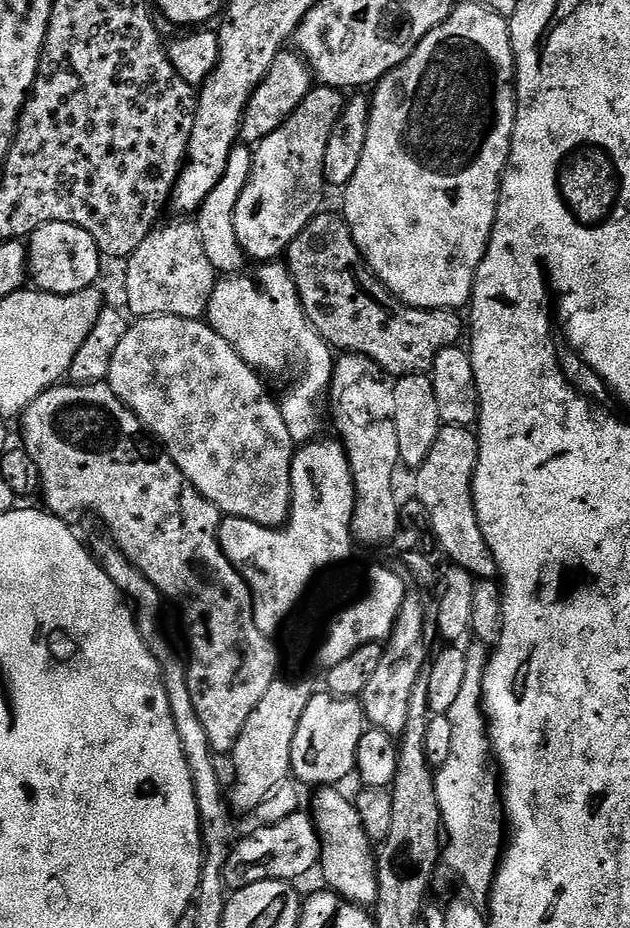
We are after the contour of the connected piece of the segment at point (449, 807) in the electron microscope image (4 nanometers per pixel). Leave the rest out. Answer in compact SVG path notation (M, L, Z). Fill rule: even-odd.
M473 639L471 643L466 648L466 678L462 682L462 690L447 714L451 727L450 758L435 769L434 775L442 828L446 833L443 863L452 867L453 874L473 892L473 897L487 897L506 847L506 817L502 792L498 787L498 772L494 767L492 741L488 738L488 725L482 707L484 671L488 665L490 645L478 639Z

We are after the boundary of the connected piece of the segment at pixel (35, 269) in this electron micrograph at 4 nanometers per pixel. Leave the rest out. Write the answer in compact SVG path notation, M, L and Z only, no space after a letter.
M46 222L27 237L26 247L27 275L37 289L56 295L74 295L93 287L99 281L102 253L94 238L86 234L82 226L74 226L70 222Z

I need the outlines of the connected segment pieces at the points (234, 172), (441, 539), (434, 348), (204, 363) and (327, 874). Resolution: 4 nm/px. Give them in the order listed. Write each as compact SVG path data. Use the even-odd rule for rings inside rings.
M238 144L231 150L227 159L226 173L214 190L210 190L210 198L202 202L199 212L195 213L194 221L201 231L202 243L206 248L206 255L210 258L217 273L236 274L246 264L246 257L238 242L238 234L234 234L234 210L238 206L238 198L242 198L242 190L249 180L252 169L253 151L244 144Z
M453 424L441 427L438 438L434 438L434 446L430 446L430 454L426 454L422 466L415 469L414 496L422 502L422 506L426 506L435 543L448 555L447 559L479 579L496 580L498 569L478 526L478 514L472 497L472 479L476 473L479 445L477 433L471 427Z
M317 214L298 238L288 244L286 265L297 286L306 318L328 345L341 353L357 352L370 358L383 372L393 378L419 376L431 373L434 358L443 348L459 345L460 335L465 335L466 324L460 321L461 313L447 308L411 308L402 303L385 284L373 274L364 262L352 232L343 215Z
M142 316L133 319L128 325L125 337L118 343L114 356L110 359L110 368L106 382L122 398L122 402L134 413L145 429L162 445L171 460L176 463L178 470L202 495L213 504L224 516L237 516L246 518L250 522L258 522L258 526L267 528L279 528L288 518L288 511L292 508L292 458L294 455L294 443L290 433L286 430L285 419L282 418L282 410L276 400L268 393L266 385L260 381L261 373L240 357L234 346L215 332L203 319L191 320L190 318L172 316Z
M336 786L317 787L316 797L312 800L312 808L310 807L313 825L320 836L318 872L324 875L324 880L328 883L325 885L343 900L361 906L372 906L375 905L378 894L374 841L364 829L355 803L351 799L347 800L340 790Z

